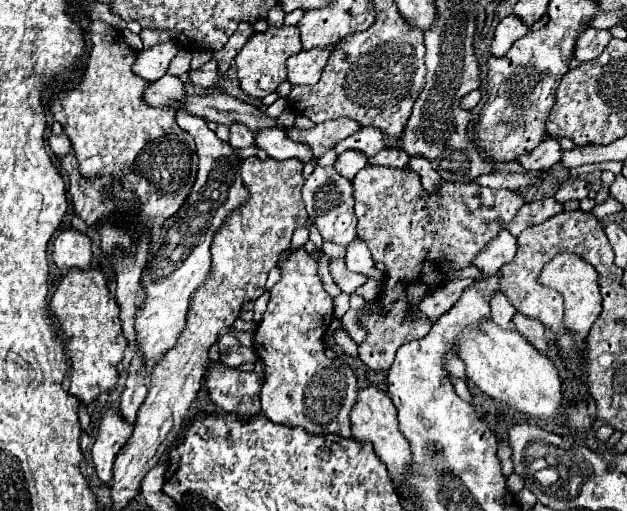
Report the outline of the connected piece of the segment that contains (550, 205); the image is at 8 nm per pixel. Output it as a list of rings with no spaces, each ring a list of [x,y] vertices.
[[[548,197],[542,201],[532,201],[532,203],[526,203],[524,209],[520,209],[520,213],[516,213],[516,217],[508,225],[508,229],[510,229],[510,233],[514,233],[518,237],[524,229],[528,229],[536,223],[542,223],[562,211],[564,211],[562,203],[558,203],[554,197]]]

